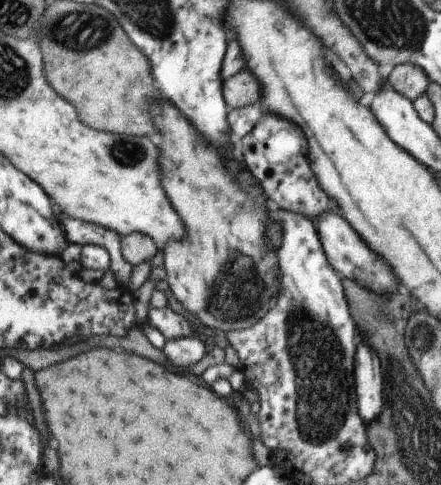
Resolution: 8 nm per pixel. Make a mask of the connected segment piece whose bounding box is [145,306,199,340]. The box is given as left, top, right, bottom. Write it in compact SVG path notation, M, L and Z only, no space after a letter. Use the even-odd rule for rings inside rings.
M149 306L145 318L145 324L156 328L166 340L177 340L177 338L189 338L199 335L181 314L176 314L169 307L153 308Z

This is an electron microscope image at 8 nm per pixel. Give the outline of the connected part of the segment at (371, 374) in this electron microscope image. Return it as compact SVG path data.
M363 338L355 346L353 378L357 414L371 424L383 410L383 379L377 352Z

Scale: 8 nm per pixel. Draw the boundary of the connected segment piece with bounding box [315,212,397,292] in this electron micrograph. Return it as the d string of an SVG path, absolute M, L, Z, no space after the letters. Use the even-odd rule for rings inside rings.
M325 212L325 214L321 214L321 218L317 218L315 221L317 222L317 234L320 236L321 246L325 246L324 253L328 255L328 261L337 270L337 274L341 274L343 278L353 280L357 284L365 282L365 286L369 286L369 290L377 290L377 292L393 292L397 288L397 282L395 282L389 266L383 264L359 240L359 236L349 228L349 224L343 218L339 218L333 212Z

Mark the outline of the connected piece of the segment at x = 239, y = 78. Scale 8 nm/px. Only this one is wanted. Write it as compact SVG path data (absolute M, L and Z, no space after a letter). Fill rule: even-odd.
M237 72L223 80L221 90L225 94L225 102L229 102L229 108L239 108L259 98L259 86L249 72Z

